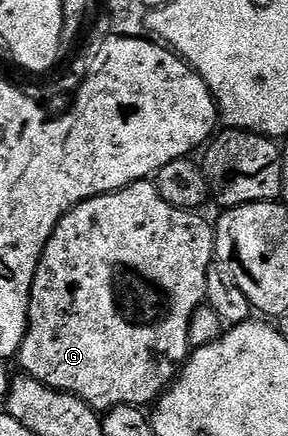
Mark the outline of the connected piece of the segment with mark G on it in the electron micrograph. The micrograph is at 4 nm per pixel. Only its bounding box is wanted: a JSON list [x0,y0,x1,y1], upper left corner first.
[17,180,215,412]

